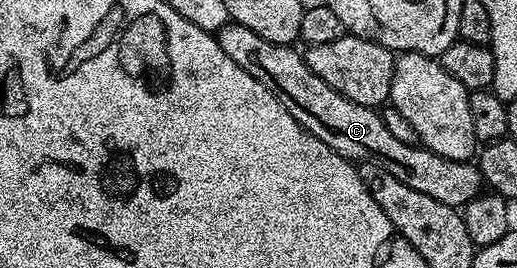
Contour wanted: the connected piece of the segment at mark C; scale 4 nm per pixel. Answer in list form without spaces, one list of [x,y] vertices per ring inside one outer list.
[[[230,21],[215,34],[219,48],[247,72],[247,76],[255,76],[291,116],[311,136],[323,140],[327,148],[334,150],[339,156],[349,159],[354,164],[372,164],[382,166],[395,180],[403,180],[407,188],[415,188],[415,192],[423,192],[423,196],[431,196],[431,200],[439,200],[439,204],[447,204],[454,208],[464,208],[471,200],[482,193],[481,173],[472,161],[456,162],[447,160],[435,152],[426,150],[418,144],[403,144],[403,140],[395,140],[391,132],[387,132],[387,124],[383,124],[380,113],[372,106],[355,104],[347,100],[335,88],[323,84],[311,68],[307,68],[302,51],[292,45],[271,44],[271,40],[263,40],[263,36],[255,36],[251,28],[243,28],[243,24]]]

